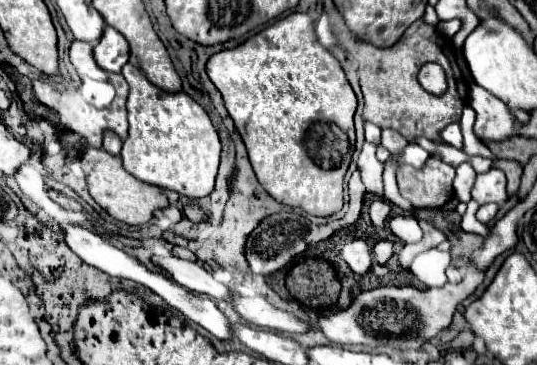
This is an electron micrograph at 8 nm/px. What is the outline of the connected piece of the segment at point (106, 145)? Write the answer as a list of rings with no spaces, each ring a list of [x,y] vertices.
[[[105,131],[105,137],[103,137],[103,149],[105,149],[107,153],[111,153],[111,155],[119,155],[119,151],[121,151],[121,139],[119,139],[115,133]]]

